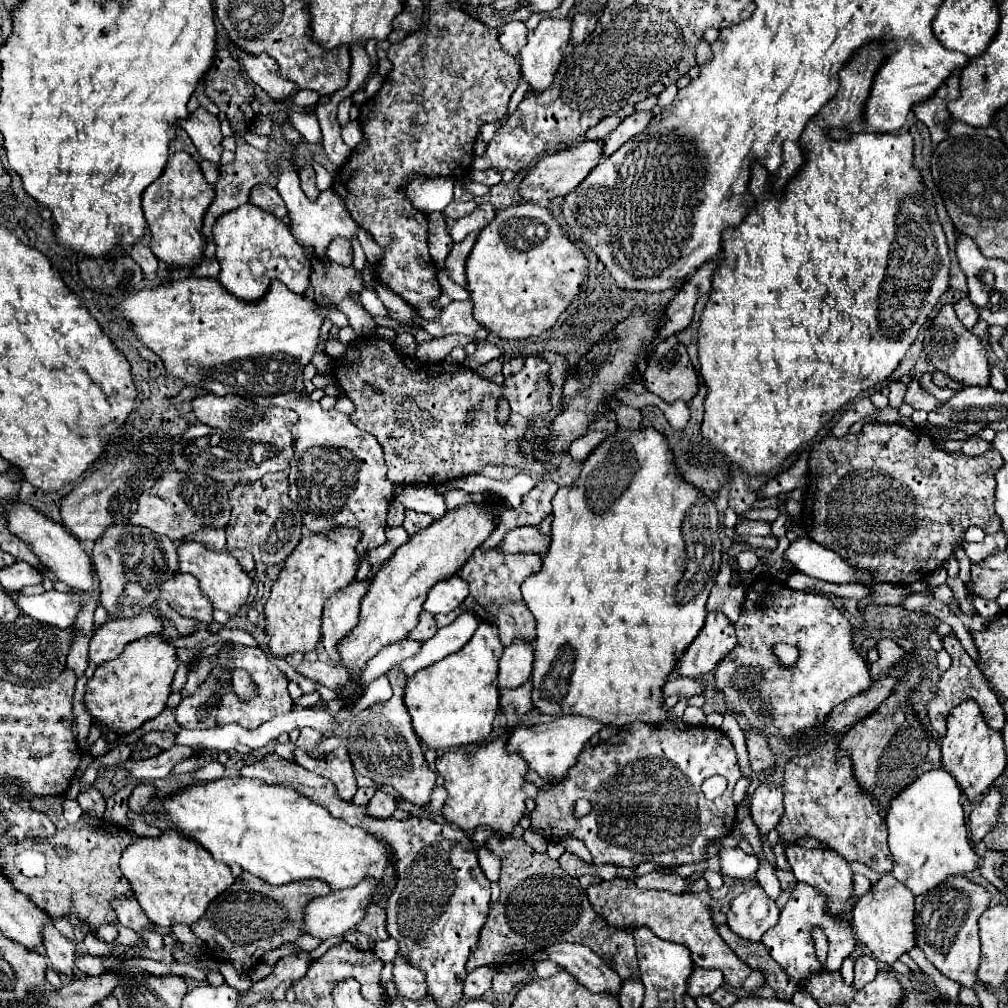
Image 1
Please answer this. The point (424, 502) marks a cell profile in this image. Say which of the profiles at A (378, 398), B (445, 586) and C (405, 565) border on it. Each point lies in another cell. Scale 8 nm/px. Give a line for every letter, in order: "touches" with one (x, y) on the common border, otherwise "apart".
A: touches (415, 484)
B: apart
C: touches (443, 516)

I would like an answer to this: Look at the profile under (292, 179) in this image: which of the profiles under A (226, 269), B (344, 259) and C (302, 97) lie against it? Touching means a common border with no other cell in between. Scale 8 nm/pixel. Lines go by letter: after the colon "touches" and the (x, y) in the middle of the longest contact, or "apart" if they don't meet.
A: touches (299, 243)
B: touches (331, 242)
C: apart

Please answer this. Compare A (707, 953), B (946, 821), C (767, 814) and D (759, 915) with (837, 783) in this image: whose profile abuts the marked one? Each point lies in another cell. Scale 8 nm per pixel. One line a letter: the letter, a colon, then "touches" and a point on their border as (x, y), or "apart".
A: apart
B: touches (888, 843)
C: touches (783, 807)
D: apart

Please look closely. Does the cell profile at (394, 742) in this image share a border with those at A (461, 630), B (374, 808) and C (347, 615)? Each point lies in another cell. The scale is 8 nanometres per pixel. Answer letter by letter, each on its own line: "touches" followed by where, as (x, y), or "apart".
A: touches (402, 671)
B: touches (400, 794)
C: apart

